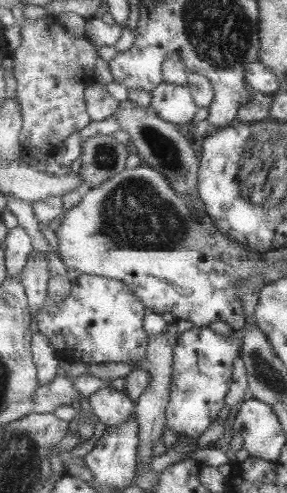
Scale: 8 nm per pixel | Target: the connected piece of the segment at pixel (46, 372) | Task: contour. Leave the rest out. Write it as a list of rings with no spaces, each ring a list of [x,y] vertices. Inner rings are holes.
[[[37,332],[32,335],[32,350],[34,353],[34,362],[38,366],[38,380],[40,385],[44,386],[52,383],[58,376],[61,367],[61,357],[51,345],[51,340],[47,335]]]

